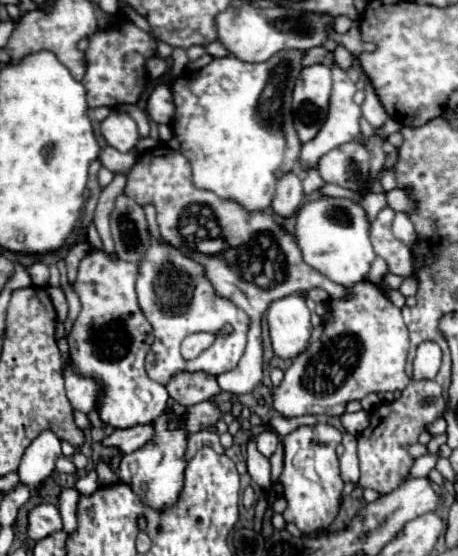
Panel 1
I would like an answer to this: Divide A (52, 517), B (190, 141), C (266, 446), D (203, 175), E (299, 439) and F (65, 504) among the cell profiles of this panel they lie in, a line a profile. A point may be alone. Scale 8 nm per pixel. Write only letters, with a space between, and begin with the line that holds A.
A
B D
C
E
F

